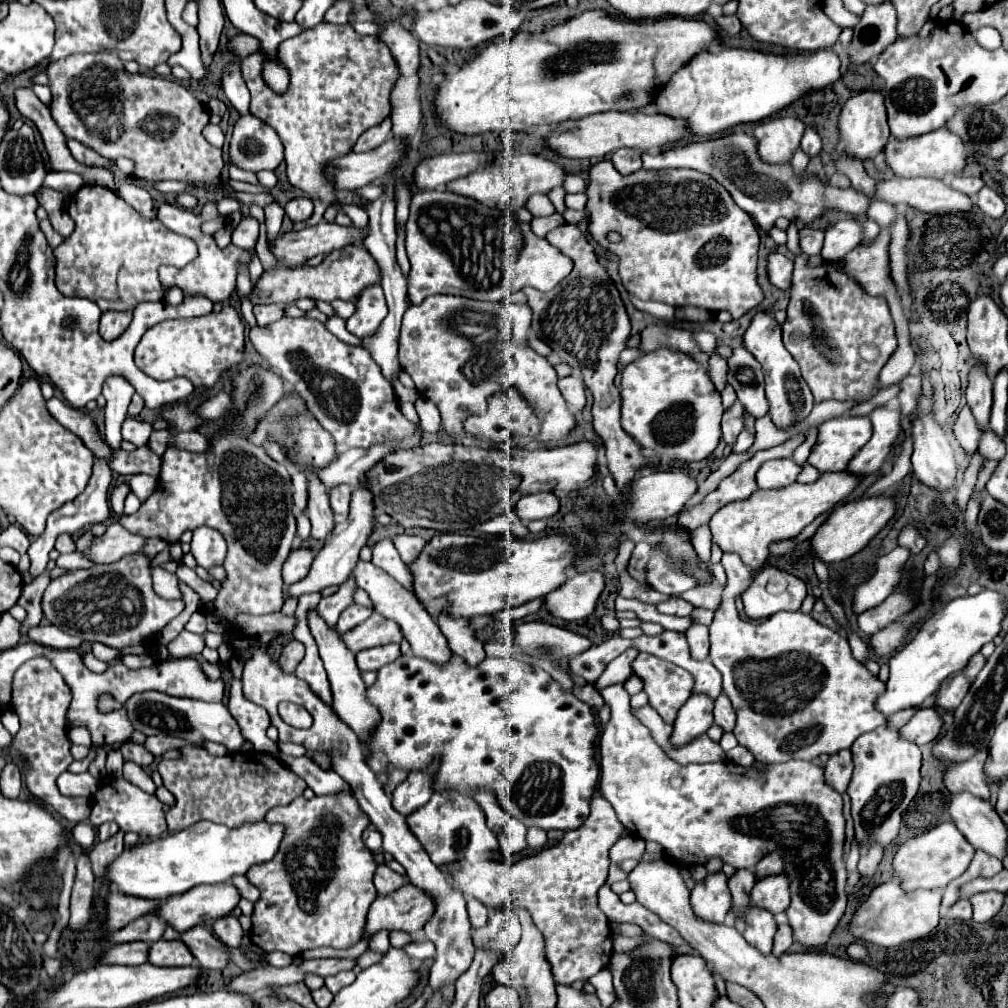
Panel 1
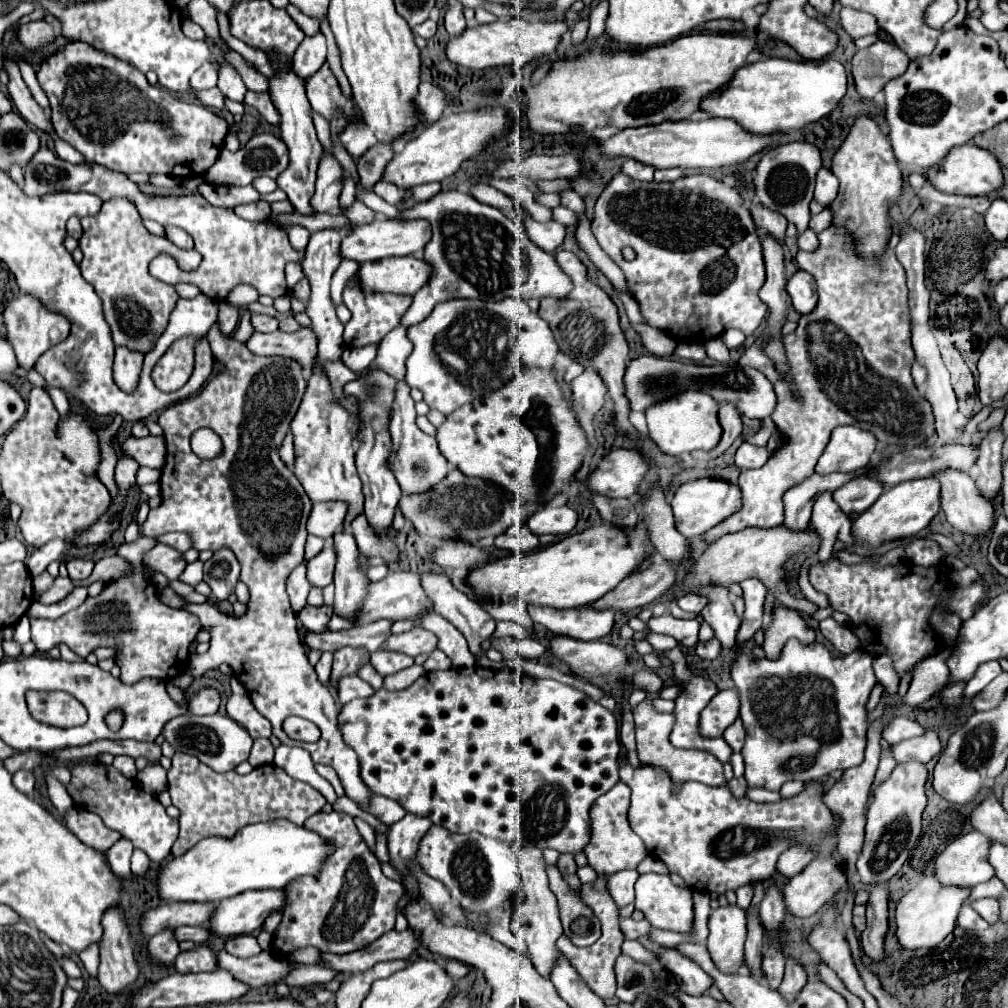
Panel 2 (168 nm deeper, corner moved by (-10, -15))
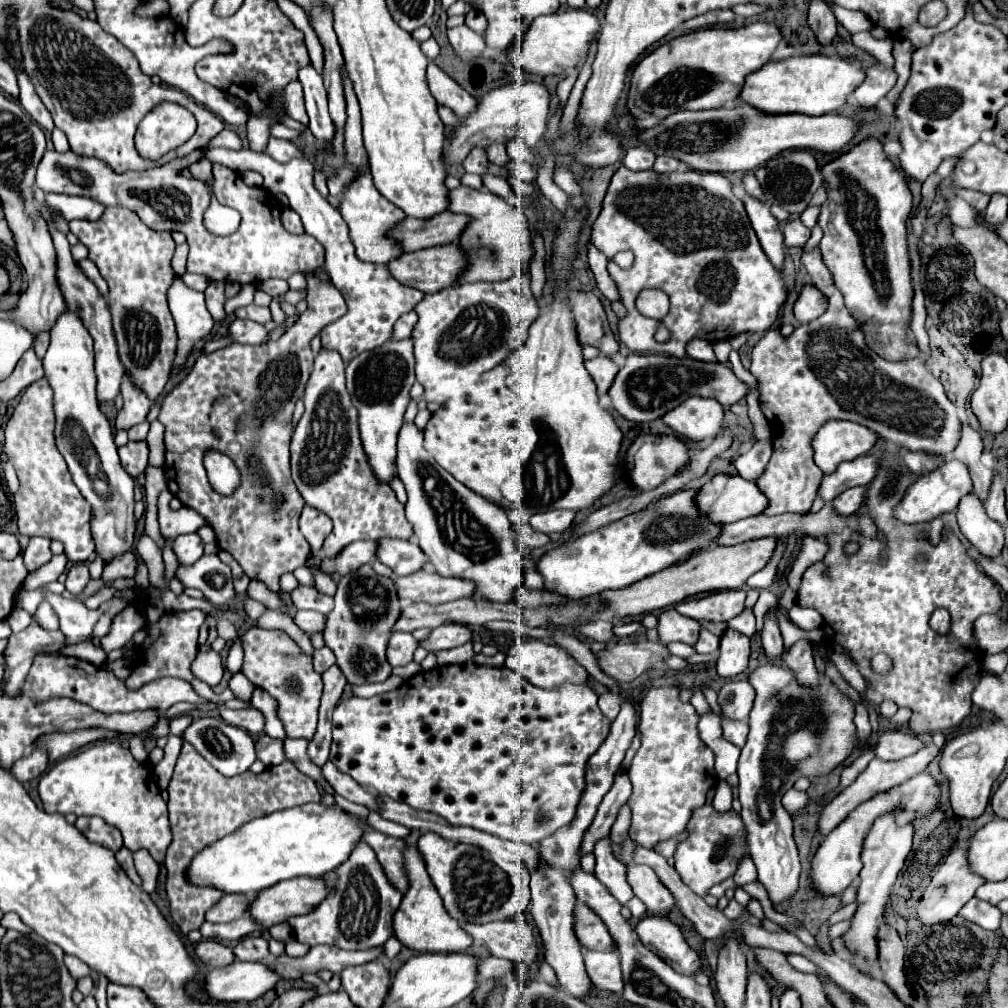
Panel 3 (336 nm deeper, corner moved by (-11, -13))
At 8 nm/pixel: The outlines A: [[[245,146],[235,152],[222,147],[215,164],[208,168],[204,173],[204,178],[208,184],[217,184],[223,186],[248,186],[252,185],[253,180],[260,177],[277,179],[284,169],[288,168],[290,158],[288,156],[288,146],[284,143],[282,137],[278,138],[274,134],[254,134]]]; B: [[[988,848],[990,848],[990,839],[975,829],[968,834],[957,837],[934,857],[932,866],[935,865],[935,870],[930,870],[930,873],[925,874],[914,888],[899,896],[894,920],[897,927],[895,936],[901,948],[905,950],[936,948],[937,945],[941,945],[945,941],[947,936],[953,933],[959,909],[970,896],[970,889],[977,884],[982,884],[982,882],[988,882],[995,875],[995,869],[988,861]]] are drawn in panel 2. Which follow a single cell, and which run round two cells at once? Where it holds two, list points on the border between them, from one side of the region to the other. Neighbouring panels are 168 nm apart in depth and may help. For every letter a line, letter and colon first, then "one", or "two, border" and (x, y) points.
A: one
B: two, border (929, 873), (941, 883), (949, 886), (970, 888)

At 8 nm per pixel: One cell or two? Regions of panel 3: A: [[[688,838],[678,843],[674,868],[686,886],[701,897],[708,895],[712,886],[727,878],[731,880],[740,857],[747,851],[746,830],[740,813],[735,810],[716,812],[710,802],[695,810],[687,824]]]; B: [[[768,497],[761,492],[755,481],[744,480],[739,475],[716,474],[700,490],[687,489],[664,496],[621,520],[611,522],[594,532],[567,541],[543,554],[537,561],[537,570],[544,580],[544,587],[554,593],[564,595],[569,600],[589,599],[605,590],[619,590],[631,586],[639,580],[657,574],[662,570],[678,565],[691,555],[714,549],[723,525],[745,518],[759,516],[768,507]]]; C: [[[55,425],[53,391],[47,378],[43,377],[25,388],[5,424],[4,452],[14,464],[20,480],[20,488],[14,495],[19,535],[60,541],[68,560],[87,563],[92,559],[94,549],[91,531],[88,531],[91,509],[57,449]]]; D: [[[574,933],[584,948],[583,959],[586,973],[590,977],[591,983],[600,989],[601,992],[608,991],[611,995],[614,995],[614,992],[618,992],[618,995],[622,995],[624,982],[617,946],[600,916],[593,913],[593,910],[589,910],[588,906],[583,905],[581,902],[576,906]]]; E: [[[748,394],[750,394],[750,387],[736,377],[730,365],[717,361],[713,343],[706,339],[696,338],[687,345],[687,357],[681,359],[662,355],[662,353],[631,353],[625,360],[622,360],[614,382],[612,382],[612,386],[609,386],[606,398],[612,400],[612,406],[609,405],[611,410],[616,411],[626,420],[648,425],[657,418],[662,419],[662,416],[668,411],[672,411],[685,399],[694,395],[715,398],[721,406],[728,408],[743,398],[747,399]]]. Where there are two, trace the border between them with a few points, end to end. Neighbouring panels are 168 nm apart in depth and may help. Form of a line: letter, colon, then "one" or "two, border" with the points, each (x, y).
A: one
B: two, border (699, 490), (695, 498), (696, 504), (713, 521), (722, 525)
C: one
D: two, border (584, 950), (589, 948), (605, 952), (617, 952)
E: two, border (687, 357), (706, 362), (717, 361)

